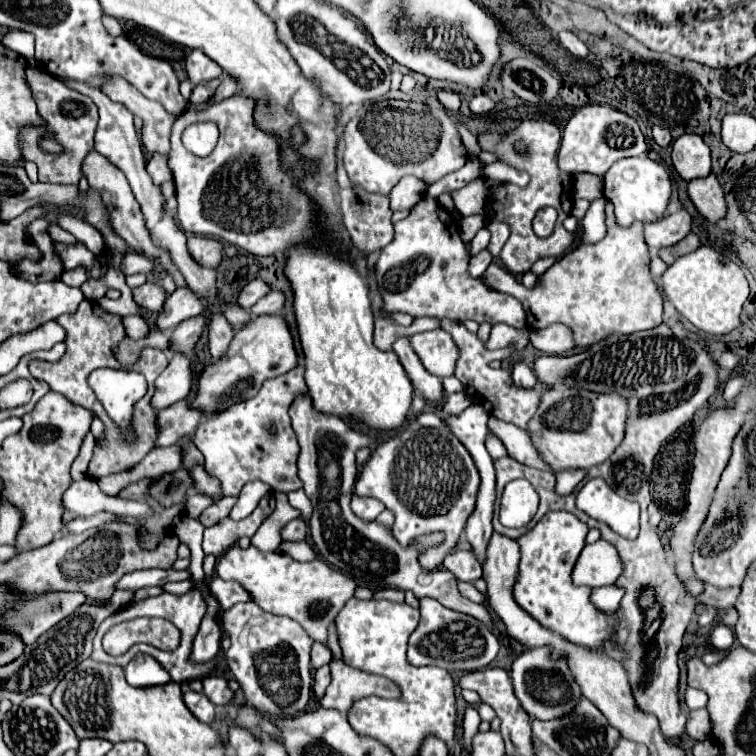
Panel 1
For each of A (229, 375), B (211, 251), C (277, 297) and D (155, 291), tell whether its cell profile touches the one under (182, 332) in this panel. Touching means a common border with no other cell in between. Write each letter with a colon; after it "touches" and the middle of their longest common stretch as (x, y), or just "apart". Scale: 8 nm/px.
A: apart
B: apart
C: apart
D: apart

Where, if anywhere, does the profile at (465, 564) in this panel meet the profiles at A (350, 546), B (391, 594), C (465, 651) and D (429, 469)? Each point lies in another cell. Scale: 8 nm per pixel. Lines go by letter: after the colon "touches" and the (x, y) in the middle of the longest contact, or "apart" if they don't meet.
A: touches (451, 572)
B: apart
C: apart
D: touches (446, 555)

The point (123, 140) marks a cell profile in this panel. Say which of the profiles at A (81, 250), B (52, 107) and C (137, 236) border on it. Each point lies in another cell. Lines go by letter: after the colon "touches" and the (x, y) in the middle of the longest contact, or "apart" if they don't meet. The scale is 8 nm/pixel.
A: apart
B: touches (90, 99)
C: touches (120, 169)

